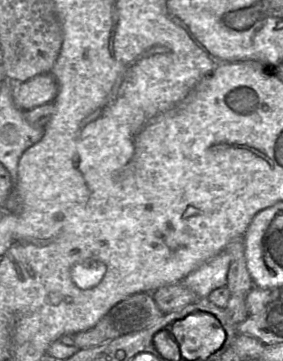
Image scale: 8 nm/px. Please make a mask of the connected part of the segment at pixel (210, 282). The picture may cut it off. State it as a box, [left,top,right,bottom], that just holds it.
[181,251,231,299]

